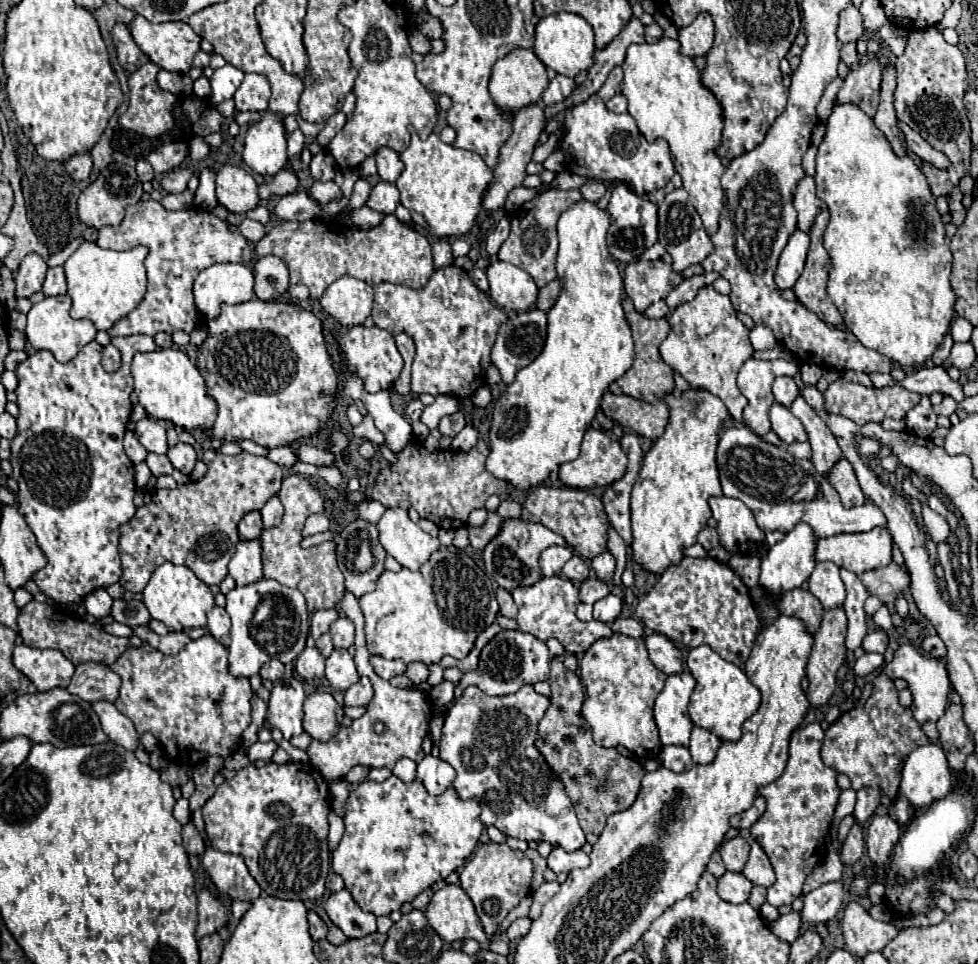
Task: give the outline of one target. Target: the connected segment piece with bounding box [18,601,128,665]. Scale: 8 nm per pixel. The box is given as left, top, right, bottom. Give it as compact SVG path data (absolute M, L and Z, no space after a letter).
M32 601L20 609L18 629L20 629L20 637L24 639L24 645L38 647L38 649L60 649L64 657L70 659L74 665L80 665L86 661L98 661L98 663L112 665L128 647L128 639L114 637L106 633L100 625L86 623L84 619L74 617L66 611L60 613L56 607L48 603L38 603L38 601Z

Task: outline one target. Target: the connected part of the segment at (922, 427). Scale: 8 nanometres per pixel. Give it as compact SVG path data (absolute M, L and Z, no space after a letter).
M924 395L922 401L906 413L906 427L916 433L918 437L930 437L930 433L936 429L936 413L932 411L930 399Z

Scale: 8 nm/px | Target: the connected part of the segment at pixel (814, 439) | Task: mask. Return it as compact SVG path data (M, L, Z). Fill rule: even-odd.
M802 395L796 397L790 411L802 421L802 425L808 433L808 441L812 445L812 459L810 461L814 463L818 473L826 475L830 471L830 467L842 457L840 447L836 443L836 437L830 433L826 423L816 415L816 411L804 401Z

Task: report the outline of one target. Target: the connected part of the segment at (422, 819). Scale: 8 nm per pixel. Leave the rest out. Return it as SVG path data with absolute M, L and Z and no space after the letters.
M394 775L388 777L384 783L374 783L366 779L350 791L350 797L346 801L346 831L338 849L332 853L332 869L344 879L346 889L352 893L362 911L370 911L374 915L390 915L390 911L400 909L432 883L444 881L450 873L466 863L466 859L474 853L478 837L484 829L478 817L478 801L462 801L452 787L434 797L424 789L418 779L410 785Z

